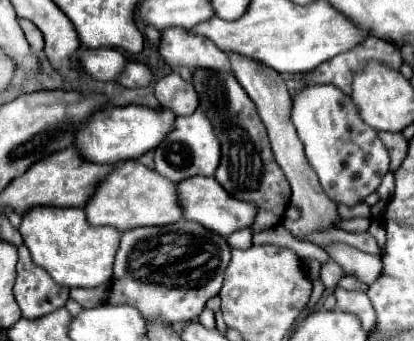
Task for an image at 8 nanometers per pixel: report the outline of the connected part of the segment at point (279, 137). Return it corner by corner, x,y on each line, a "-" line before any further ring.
229,56
229,62
231,62
231,70
233,70
235,78
243,86
243,90
249,94
249,98
255,102
259,116
267,128
275,160
283,168
283,172
293,188
291,204
299,208
301,216
299,216
299,220
287,220
285,228
289,228
295,238
305,238
307,234
333,228
341,220
341,216
337,212
337,204
333,200
329,200
329,196
323,192
323,188
317,180
317,174
313,172
311,164
305,158
303,144
295,132
295,126
289,120
291,96
287,92
287,86
283,84
281,74
275,72
273,68
265,68
265,64
257,64
257,60
249,60
247,56

